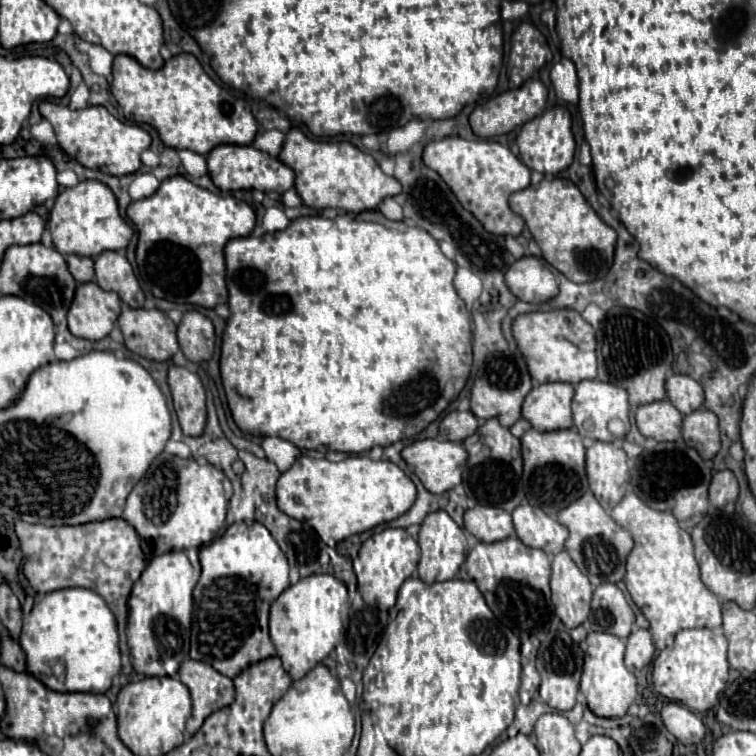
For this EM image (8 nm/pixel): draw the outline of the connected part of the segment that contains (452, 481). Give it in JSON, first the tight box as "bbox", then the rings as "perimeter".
{"bbox":[402,439,468,493],"perimeter":[[[446,439],[414,441],[402,451],[404,461],[414,467],[422,485],[432,493],[444,493],[462,483],[462,465],[468,455],[460,443]]]}

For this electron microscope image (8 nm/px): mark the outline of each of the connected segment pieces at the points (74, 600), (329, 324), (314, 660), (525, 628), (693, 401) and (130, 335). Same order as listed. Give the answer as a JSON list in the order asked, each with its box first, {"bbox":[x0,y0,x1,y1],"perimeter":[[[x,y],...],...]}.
[{"bbox":[20,589,120,693],"perimeter":[[[60,589],[46,593],[34,603],[30,615],[24,617],[20,633],[20,647],[26,653],[28,671],[52,691],[80,691],[80,693],[106,693],[112,685],[114,675],[120,673],[120,649],[116,619],[104,599],[90,589]]]},{"bbox":[220,209,482,454],"perimeter":[[[375,209],[359,214],[339,213],[334,219],[326,219],[320,215],[300,217],[294,219],[284,231],[276,231],[272,235],[268,233],[264,237],[250,235],[232,239],[228,241],[224,255],[226,281],[230,293],[230,319],[222,337],[220,373],[234,423],[244,433],[256,437],[280,437],[294,443],[300,449],[360,454],[370,451],[374,445],[388,447],[396,441],[404,441],[418,435],[434,419],[440,417],[440,413],[450,405],[452,399],[458,397],[458,393],[466,385],[472,369],[472,329],[464,301],[470,305],[480,297],[482,281],[470,269],[456,269],[454,257],[458,253],[452,241],[434,239],[426,229],[414,225],[406,217],[402,221],[390,221],[382,215],[380,209]]]},{"bbox":[270,575,348,679],"perimeter":[[[310,575],[290,585],[270,609],[270,639],[276,647],[282,667],[292,679],[302,679],[316,667],[338,643],[342,633],[340,609],[348,601],[346,585],[334,575]]]},{"bbox":[462,535,554,641],"perimeter":[[[516,535],[496,543],[478,543],[468,553],[462,571],[476,581],[492,613],[524,641],[536,635],[554,615],[548,587],[550,559],[544,551],[526,547]]]},{"bbox":[666,375,704,415],"perimeter":[[[670,375],[666,379],[666,395],[682,415],[700,409],[704,403],[704,389],[688,375]]]},{"bbox":[118,309,178,361],"perimeter":[[[124,309],[118,325],[124,333],[124,343],[126,347],[136,353],[142,355],[146,359],[154,359],[154,361],[168,361],[172,359],[172,355],[178,351],[178,339],[176,339],[176,325],[168,319],[168,315],[164,311],[158,309]]]}]

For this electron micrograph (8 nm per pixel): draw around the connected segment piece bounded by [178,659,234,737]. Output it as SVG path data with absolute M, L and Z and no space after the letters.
M186 659L178 675L192 695L192 717L186 723L186 733L192 737L208 715L234 703L234 683L208 663L194 659Z

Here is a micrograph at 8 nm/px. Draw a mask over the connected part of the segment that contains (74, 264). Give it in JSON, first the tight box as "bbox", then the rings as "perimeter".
{"bbox":[66,255,94,283],"perimeter":[[[68,255],[66,263],[68,263],[68,269],[78,283],[88,283],[94,279],[94,261],[90,257]]]}

